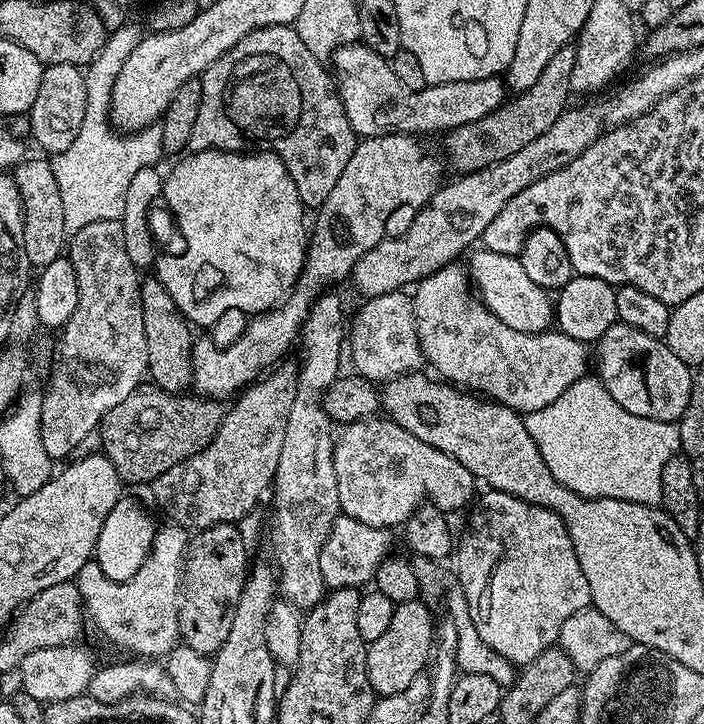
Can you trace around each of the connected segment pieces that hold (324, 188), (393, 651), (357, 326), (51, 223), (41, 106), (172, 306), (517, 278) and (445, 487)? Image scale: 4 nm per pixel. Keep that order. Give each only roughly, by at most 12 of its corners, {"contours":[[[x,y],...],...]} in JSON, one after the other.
{"contours":[[[295,27],[246,34],[199,77],[188,148],[256,132],[319,210],[358,143]],[[396,605],[367,645],[377,697],[402,694],[429,667],[431,608]],[[370,296],[351,317],[357,376],[421,367],[412,297]],[[47,159],[21,160],[14,179],[33,269],[66,252],[62,190]],[[49,64],[26,113],[44,154],[66,150],[86,118],[85,69]],[[140,282],[148,376],[180,394],[193,383],[193,325],[170,290]],[[473,251],[478,299],[513,330],[547,333],[549,289],[519,256]],[[393,420],[345,423],[343,515],[396,530],[473,503],[458,458]]]}

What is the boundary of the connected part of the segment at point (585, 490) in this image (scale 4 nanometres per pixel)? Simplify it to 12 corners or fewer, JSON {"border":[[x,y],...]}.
{"border":[[596,378],[524,416],[550,474],[593,500],[659,505],[675,423]]}

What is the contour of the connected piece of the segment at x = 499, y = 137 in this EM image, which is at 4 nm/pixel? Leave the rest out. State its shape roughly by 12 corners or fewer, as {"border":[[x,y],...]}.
{"border":[[575,47],[538,82],[443,139],[453,173],[518,154],[573,95]]}

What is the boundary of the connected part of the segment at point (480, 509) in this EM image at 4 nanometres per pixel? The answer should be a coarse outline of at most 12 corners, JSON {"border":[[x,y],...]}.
{"border":[[488,490],[454,552],[513,666],[591,605],[558,514]]}

